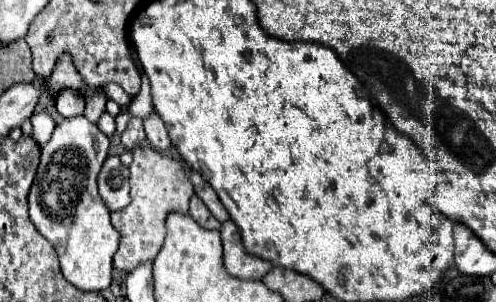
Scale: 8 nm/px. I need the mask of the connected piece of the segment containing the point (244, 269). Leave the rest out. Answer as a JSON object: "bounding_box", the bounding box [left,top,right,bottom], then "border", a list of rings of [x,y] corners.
{"bounding_box":[221,221,271,281],"border":[[[225,221],[221,225],[221,237],[223,237],[223,263],[229,275],[237,279],[261,281],[271,271],[271,263],[245,253],[239,229],[233,221]]]}

